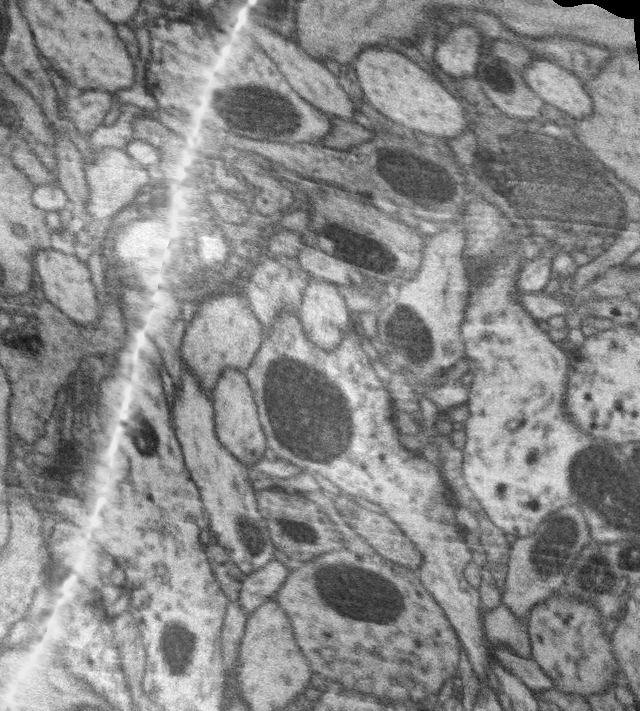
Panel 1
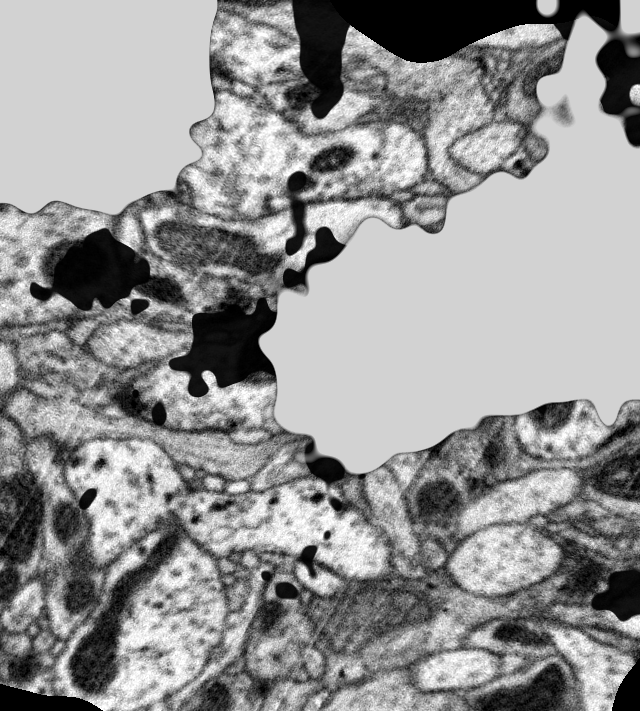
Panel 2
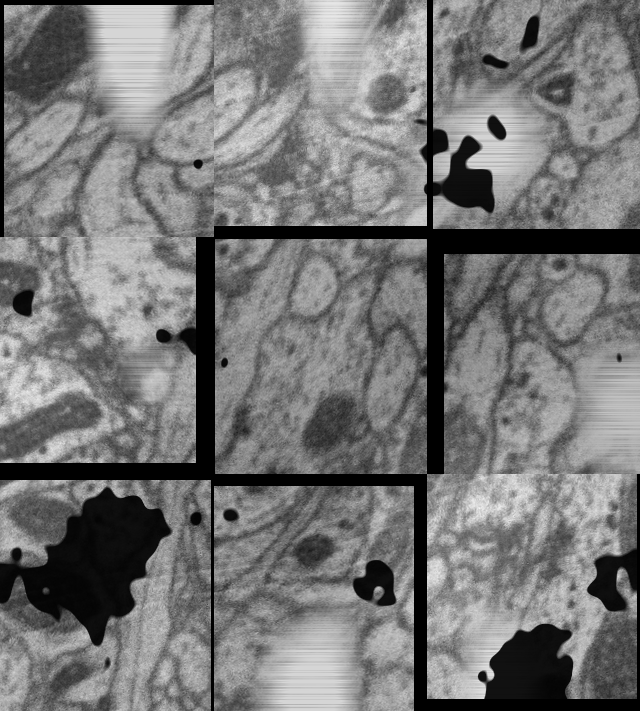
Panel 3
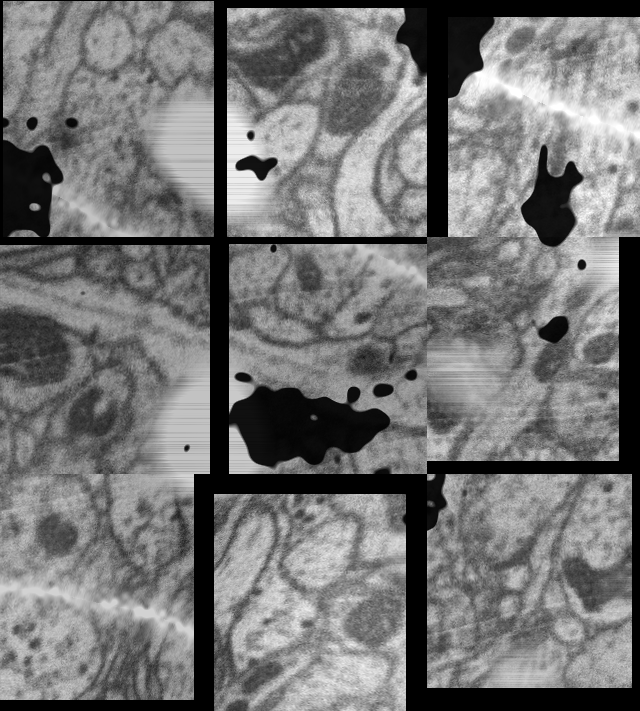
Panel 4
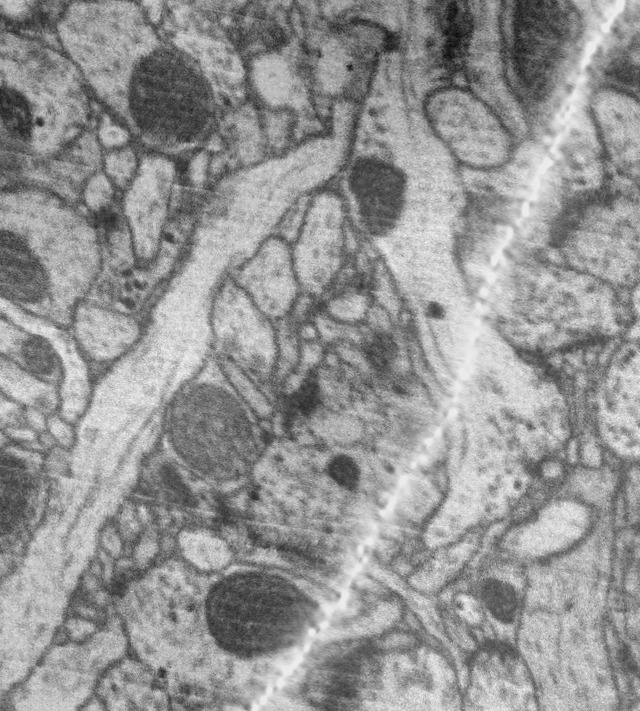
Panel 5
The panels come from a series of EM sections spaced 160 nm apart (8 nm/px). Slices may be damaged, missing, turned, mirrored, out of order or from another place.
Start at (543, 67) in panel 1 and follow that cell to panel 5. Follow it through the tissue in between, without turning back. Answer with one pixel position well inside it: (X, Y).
(635, 138)

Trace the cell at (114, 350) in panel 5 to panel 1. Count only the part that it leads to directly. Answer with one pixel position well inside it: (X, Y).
(66, 282)

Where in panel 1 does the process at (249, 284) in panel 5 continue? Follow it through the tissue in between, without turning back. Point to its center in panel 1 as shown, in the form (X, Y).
(224, 330)

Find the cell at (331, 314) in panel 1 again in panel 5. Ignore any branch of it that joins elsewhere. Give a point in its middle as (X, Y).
(318, 255)

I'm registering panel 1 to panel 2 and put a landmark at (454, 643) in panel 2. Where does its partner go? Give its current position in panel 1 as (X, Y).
(552, 114)

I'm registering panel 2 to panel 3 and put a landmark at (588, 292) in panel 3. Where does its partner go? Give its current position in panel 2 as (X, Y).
(497, 138)

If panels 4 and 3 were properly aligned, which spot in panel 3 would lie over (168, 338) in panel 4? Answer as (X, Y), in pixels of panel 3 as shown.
(172, 589)

